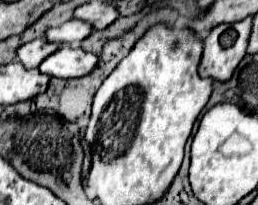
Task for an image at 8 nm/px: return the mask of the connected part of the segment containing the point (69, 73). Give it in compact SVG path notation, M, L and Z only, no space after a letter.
M62 46L54 54L50 54L38 68L48 76L58 78L80 78L88 74L98 62L98 56L92 52L84 52L82 48Z

